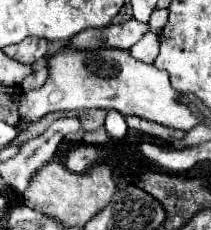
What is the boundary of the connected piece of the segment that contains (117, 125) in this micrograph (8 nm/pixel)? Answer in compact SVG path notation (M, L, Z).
M108 111L108 115L106 115L106 131L108 131L108 135L112 137L112 139L120 139L120 137L124 137L126 135L126 121L124 121L124 115L122 113L118 113L118 111Z

